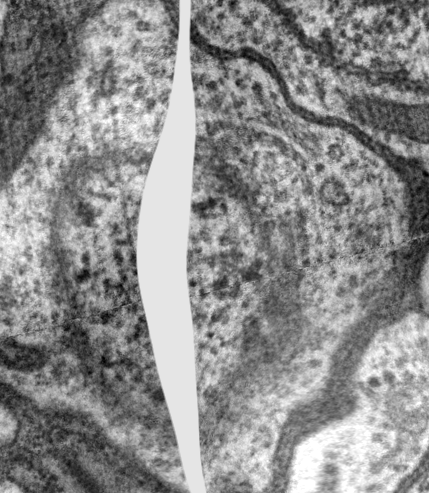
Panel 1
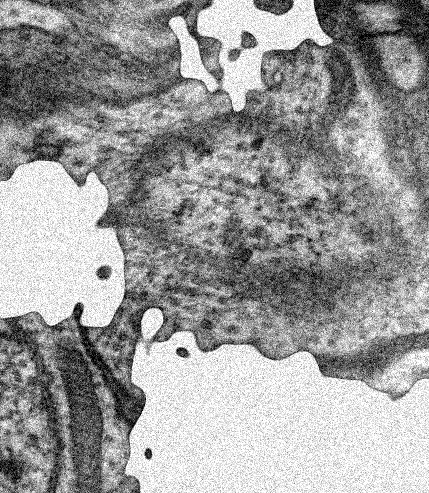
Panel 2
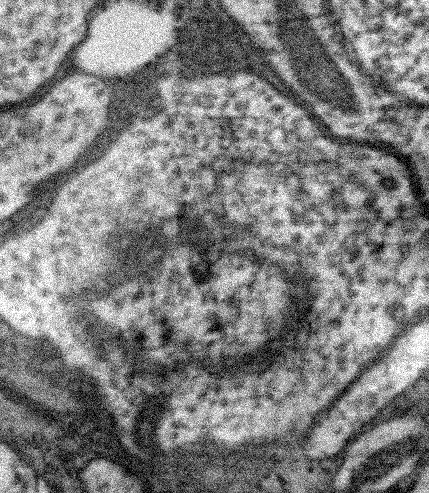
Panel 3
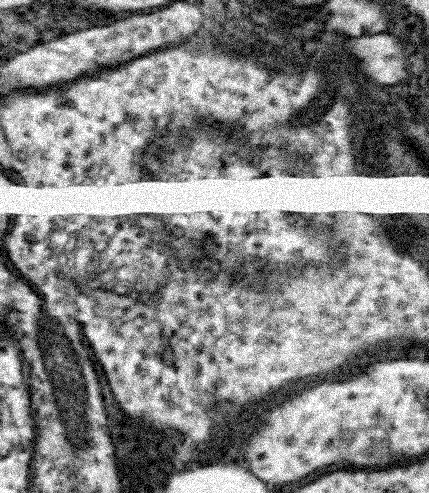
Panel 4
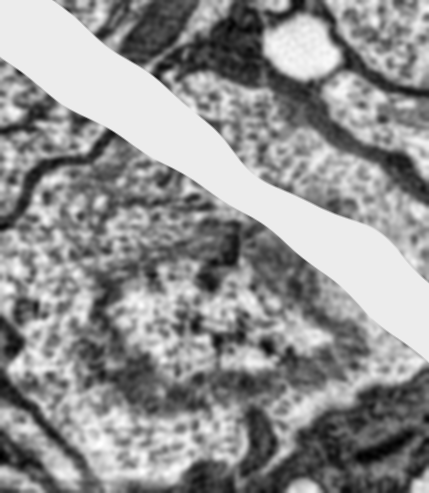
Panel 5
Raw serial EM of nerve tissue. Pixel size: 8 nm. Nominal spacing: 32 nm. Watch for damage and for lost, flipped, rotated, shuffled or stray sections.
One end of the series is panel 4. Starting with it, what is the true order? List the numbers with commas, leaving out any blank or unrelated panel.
4, 3, 5, 2, 1

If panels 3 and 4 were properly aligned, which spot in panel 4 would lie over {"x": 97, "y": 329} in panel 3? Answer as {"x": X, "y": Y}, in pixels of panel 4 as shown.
{"x": 334, "y": 238}

